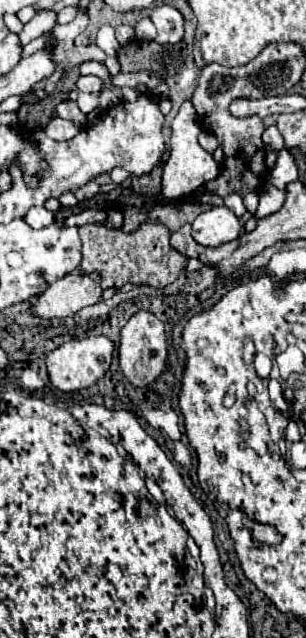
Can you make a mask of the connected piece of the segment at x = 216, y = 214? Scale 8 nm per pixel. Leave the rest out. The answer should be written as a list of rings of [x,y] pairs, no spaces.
[[[224,205],[202,211],[192,223],[192,237],[206,247],[218,247],[222,243],[240,237],[242,225],[238,217]]]

